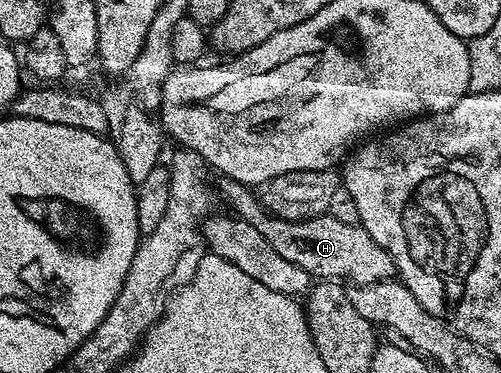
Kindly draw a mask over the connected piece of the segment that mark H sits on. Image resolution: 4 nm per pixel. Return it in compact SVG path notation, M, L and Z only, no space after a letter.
M223 177L217 193L223 196L234 216L247 221L272 245L284 259L289 259L297 267L301 267L313 279L344 279L348 277L352 286L368 285L385 281L396 276L395 264L387 250L381 248L360 224L341 223L341 219L333 219L329 215L314 217L308 221L286 221L276 217L263 206L256 190L249 185L242 185L233 179Z

